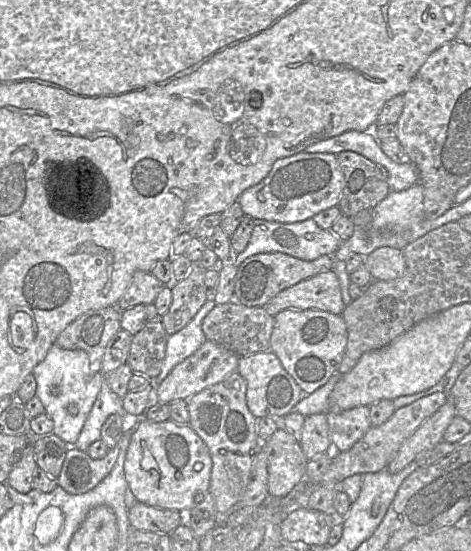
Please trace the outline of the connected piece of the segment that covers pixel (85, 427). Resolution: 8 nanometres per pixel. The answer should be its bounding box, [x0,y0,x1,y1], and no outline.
[32,343,127,447]

